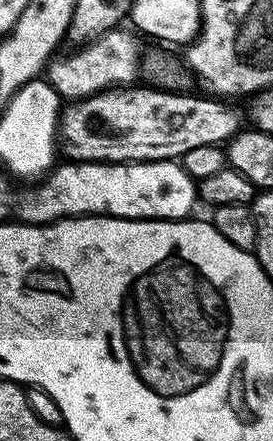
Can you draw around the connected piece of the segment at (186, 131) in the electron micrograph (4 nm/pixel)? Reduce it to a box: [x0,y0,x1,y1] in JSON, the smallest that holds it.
[57,84,241,162]

